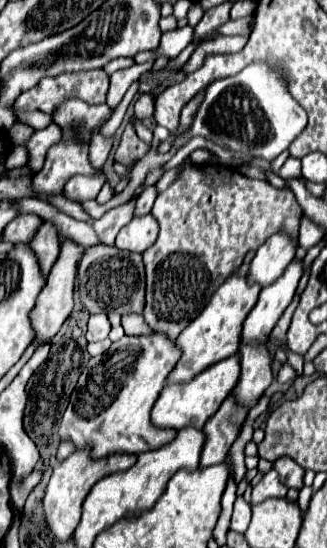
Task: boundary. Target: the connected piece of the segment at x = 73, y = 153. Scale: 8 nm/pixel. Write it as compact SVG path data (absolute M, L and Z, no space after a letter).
M69 97L67 101L63 101L63 105L59 105L59 109L55 109L55 113L51 113L53 123L61 127L61 139L49 147L49 161L45 163L43 171L37 173L33 177L33 187L35 191L49 195L49 193L61 193L61 187L67 183L67 179L71 175L95 175L97 171L91 167L87 153L89 153L89 137L93 135L93 131L97 127L101 127L109 117L111 117L111 109L103 103L103 105L87 105L75 97Z

